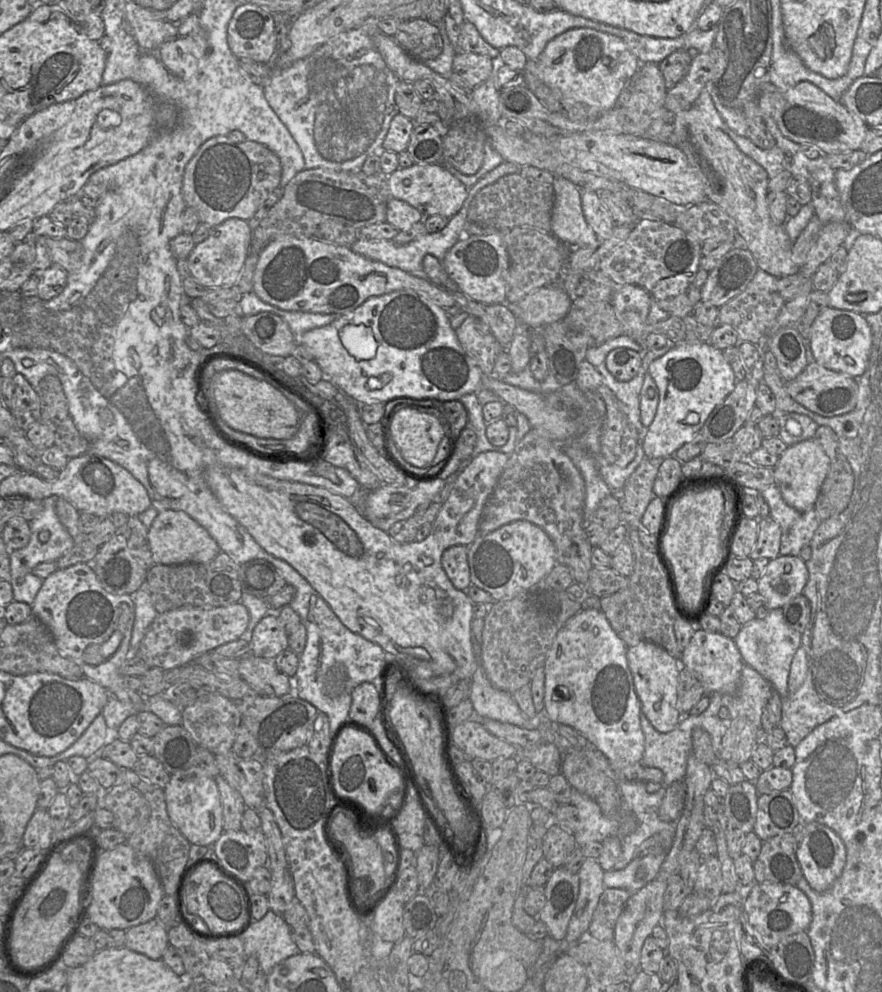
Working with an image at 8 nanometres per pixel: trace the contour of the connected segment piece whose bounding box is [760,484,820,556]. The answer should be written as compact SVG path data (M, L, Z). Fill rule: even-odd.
M775 484L760 493L769 505L770 518L781 528L780 555L799 556L820 524L815 510L801 512L788 505Z

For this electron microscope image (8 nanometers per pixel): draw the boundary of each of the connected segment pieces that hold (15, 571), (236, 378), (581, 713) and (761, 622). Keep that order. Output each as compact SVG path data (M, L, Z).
M52 496L45 500L44 510L33 520L29 521L31 537L28 544L18 550L8 552L13 590L13 600L31 605L42 585L43 579L32 572L34 567L42 562L57 562L64 554L70 551L75 542L68 531L59 521L55 512L55 502L59 496Z
M226 370L218 372L208 383L210 399L222 420L230 426L230 428L264 439L290 439L299 428L299 416L295 406L285 397L283 388L275 385L263 373L257 371L263 380L256 379L248 374L235 370Z
M582 608L559 629L543 663L544 715L557 724L571 726L600 751L615 768L642 762L645 747L640 724L641 703L627 661L627 646L600 609Z
M781 609L769 610L763 619L754 619L742 626L734 642L745 665L752 667L770 682L781 698L788 692L788 677L793 657L802 645L802 633L790 628Z

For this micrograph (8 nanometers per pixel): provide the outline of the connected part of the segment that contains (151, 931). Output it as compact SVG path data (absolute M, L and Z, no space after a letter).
M157 918L125 931L125 947L150 959L160 960L168 946L167 929Z

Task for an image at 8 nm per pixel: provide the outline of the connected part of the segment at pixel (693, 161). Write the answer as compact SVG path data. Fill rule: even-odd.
M696 106L674 113L672 124L676 134L676 146L685 153L690 165L700 172L707 200L718 205L733 219L738 233L746 243L746 249L751 252L758 268L778 279L798 273L799 268L791 257L792 241L784 227L774 223L770 217L766 200L769 192L769 177L766 170L742 153L729 135L715 128Z

